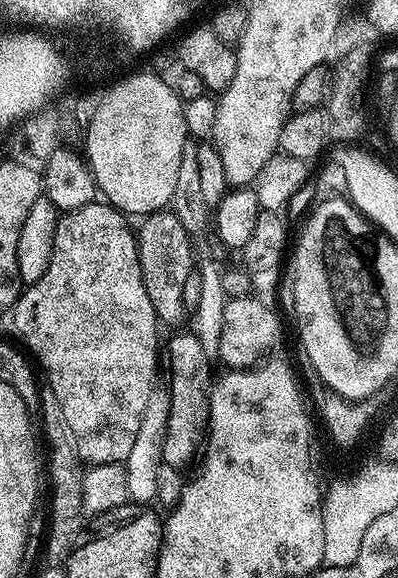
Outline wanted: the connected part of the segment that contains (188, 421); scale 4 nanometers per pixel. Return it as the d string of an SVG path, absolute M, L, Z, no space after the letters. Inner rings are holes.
M190 332L171 333L170 343L164 350L170 353L170 407L168 408L168 428L164 436L162 461L165 465L185 471L199 457L203 449L210 424L210 392L212 361L204 356L203 345Z

